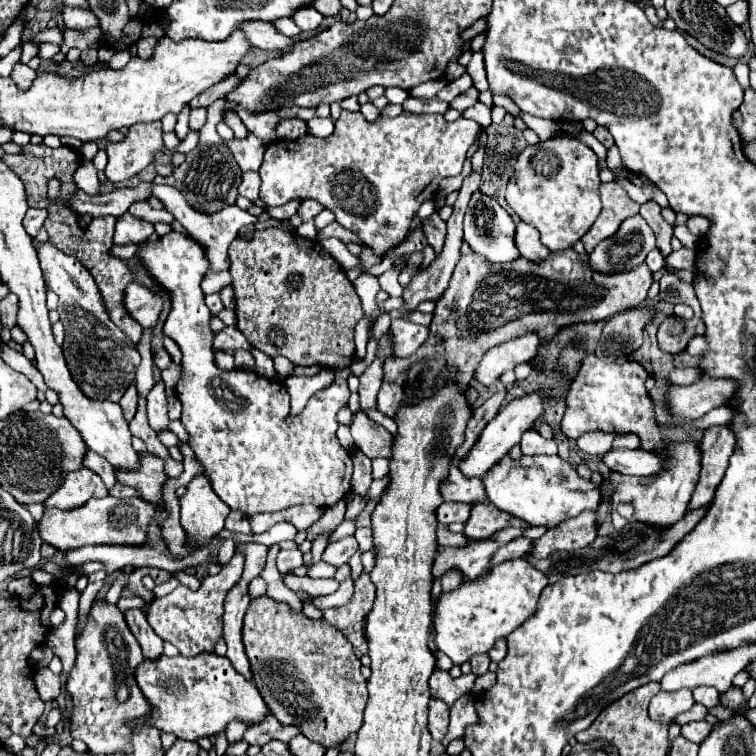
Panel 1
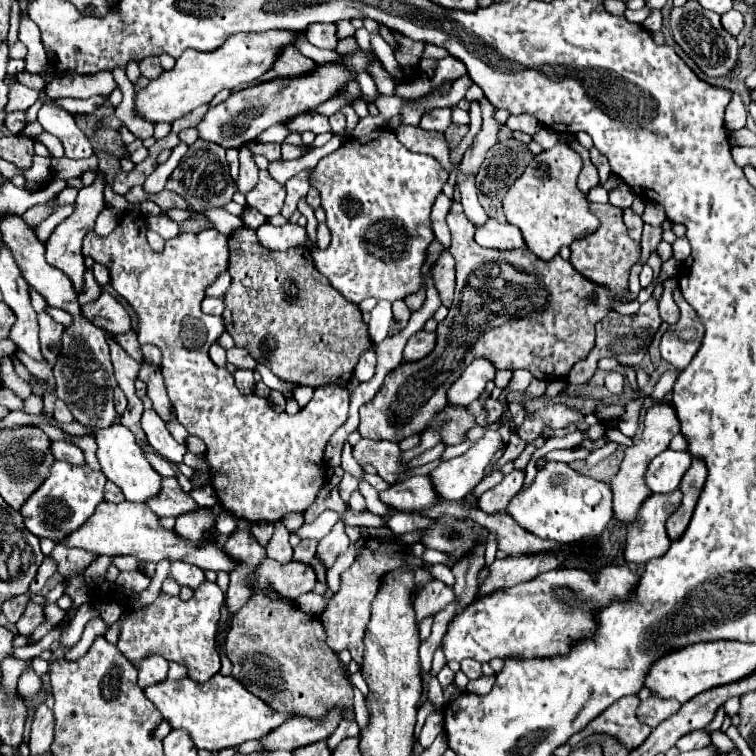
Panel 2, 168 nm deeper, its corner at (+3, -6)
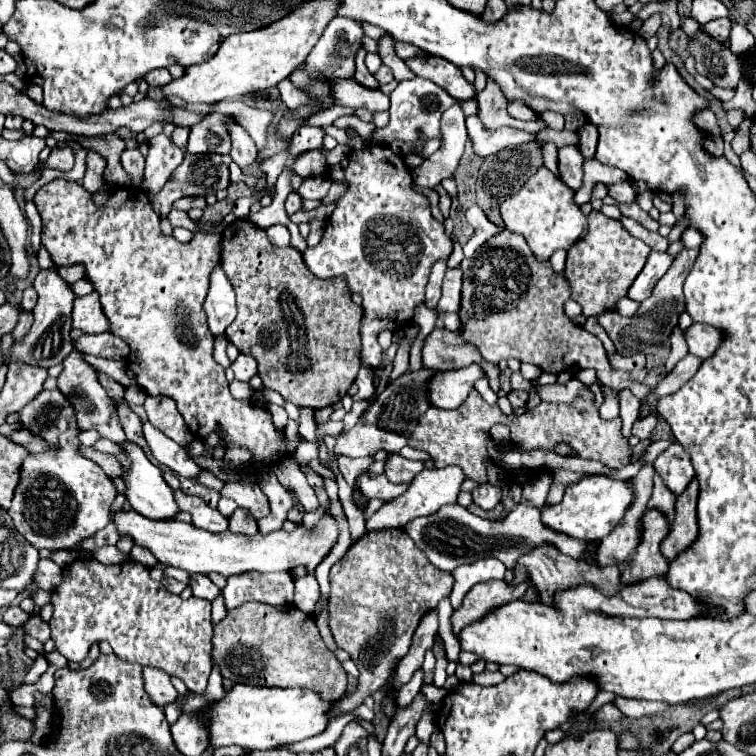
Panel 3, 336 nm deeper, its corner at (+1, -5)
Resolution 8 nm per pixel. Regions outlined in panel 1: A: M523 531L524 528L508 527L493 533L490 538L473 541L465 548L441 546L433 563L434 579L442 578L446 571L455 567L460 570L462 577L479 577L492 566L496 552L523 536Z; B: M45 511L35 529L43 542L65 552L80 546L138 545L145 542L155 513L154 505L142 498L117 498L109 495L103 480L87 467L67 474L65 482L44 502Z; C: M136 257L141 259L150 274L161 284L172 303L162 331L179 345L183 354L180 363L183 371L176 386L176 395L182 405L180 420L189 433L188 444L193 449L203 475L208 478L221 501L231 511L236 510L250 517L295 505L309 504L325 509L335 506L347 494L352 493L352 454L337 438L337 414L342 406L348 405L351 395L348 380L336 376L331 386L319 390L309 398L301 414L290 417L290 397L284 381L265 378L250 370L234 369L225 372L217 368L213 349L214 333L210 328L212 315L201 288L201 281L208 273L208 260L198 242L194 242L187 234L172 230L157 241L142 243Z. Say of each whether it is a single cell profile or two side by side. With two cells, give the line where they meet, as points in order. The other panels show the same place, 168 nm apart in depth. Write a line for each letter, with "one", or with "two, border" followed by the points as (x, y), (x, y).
A: one
B: two, border (108, 495), (91, 497), (76, 508), (45, 507)
C: one

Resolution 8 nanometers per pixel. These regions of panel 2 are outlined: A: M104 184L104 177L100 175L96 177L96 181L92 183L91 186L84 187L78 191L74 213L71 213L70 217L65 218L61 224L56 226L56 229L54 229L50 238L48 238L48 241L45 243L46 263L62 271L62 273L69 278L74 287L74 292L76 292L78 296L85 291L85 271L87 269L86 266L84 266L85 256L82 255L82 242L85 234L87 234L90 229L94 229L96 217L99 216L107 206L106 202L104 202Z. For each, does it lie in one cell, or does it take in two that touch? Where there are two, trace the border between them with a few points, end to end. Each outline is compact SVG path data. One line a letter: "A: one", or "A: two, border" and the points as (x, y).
A: one

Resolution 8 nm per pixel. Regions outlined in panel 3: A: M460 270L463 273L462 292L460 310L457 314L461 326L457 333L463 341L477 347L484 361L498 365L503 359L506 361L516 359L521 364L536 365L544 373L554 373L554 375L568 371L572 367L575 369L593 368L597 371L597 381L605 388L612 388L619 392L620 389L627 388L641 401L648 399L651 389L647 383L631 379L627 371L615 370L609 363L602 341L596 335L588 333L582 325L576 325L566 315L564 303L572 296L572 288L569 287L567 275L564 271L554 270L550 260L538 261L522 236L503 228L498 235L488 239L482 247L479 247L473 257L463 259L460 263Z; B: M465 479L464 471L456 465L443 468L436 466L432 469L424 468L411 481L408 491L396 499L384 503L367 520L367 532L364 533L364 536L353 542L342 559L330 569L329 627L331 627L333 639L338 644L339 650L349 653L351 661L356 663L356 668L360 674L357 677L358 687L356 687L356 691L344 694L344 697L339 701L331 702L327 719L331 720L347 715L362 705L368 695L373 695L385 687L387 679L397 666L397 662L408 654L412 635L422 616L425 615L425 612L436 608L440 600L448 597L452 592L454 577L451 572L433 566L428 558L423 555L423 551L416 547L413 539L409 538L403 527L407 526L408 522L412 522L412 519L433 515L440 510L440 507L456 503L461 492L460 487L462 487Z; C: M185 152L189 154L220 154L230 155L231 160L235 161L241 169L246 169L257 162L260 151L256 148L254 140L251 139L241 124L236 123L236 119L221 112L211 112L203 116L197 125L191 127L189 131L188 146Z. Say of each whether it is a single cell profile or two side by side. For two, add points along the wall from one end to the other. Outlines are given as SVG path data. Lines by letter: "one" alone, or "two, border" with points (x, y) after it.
A: one
B: two, border (402, 528), (393, 527), (391, 529), (367, 531)
C: two, border (235, 123), (233, 122), (228, 127), (231, 140), (229, 154)

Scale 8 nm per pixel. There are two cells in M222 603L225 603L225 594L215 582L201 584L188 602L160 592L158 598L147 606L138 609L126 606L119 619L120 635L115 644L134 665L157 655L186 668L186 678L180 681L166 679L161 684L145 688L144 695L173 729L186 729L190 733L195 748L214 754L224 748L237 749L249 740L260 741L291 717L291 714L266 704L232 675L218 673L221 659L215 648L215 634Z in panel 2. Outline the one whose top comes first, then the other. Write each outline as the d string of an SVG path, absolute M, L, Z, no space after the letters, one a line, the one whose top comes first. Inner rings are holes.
M215 582L201 584L201 588L194 591L188 602L160 592L158 598L147 606L138 609L126 606L119 619L120 635L115 645L134 665L149 656L162 656L169 663L185 667L187 677L195 683L204 684L220 670L221 659L215 648L215 634L222 603L225 603L225 594Z
M220 673L214 675L209 682L204 684L195 683L189 677L180 681L166 679L161 684L145 688L144 695L158 708L158 711L162 713L163 719L166 719L173 729L186 729L190 733L195 748L207 750L214 754L224 750L224 748L237 749L237 747L241 747L242 743L249 740L260 741L261 738L269 735L270 732L286 723L286 720L291 717L291 714L284 713L266 704L266 701L262 701L261 698L252 694L232 675L223 676Z

